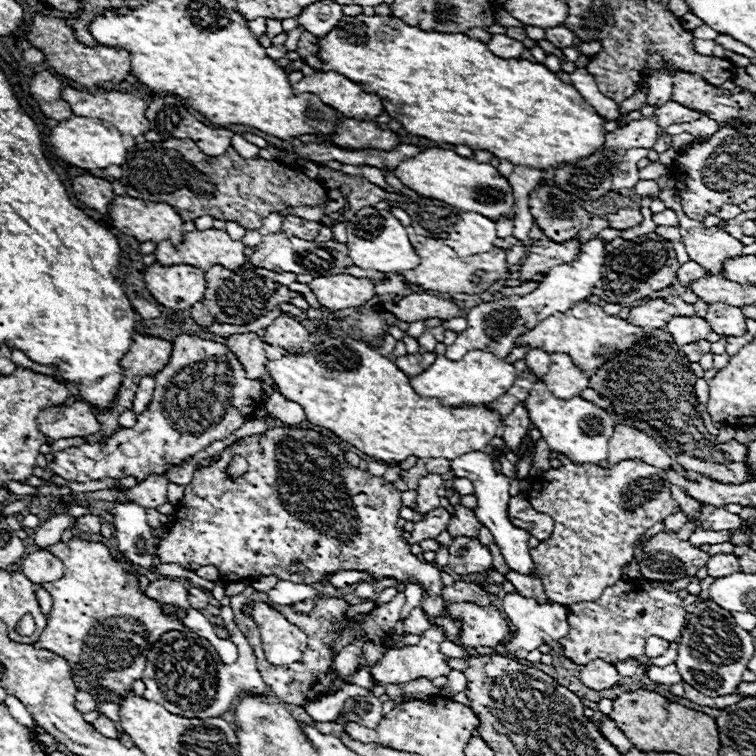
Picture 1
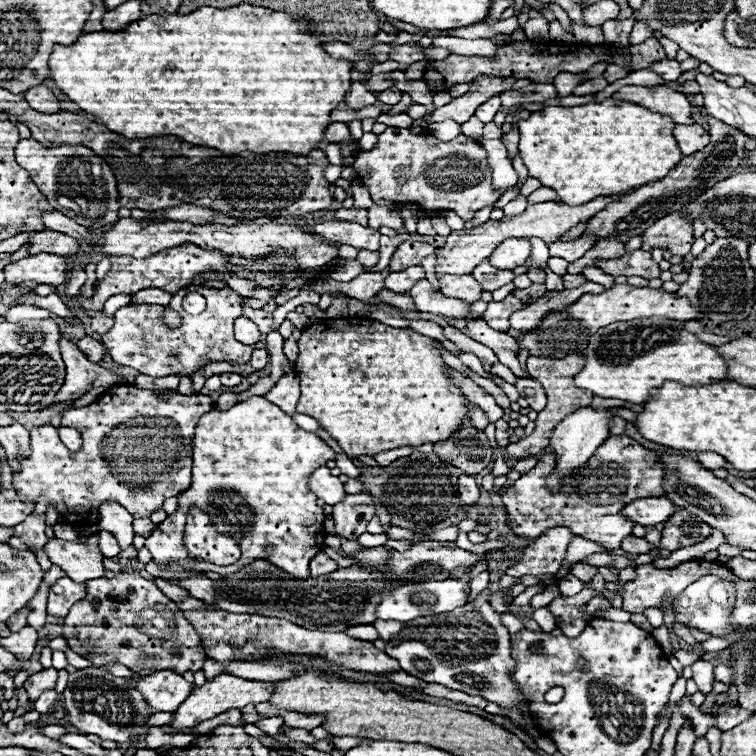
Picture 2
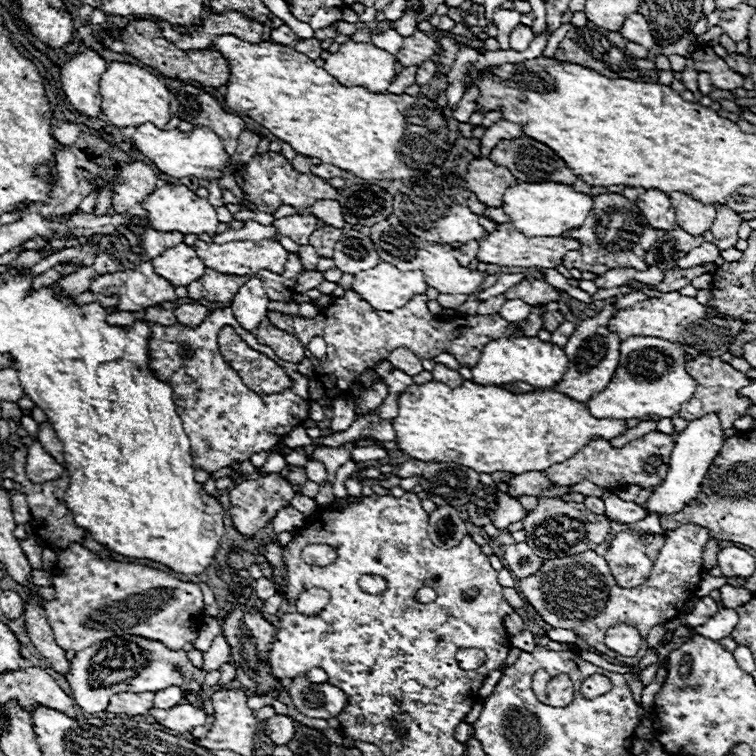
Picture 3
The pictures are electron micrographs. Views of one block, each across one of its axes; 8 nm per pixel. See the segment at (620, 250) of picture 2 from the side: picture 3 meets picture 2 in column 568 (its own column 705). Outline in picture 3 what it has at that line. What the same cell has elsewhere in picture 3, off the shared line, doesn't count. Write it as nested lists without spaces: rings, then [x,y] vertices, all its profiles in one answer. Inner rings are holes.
[[[714,262],[704,264],[704,266],[692,266],[692,268],[672,268],[672,270],[664,272],[664,280],[658,284],[658,292],[662,292],[662,290],[680,290],[686,284],[690,284],[696,276],[714,272],[714,268],[716,268]]]

